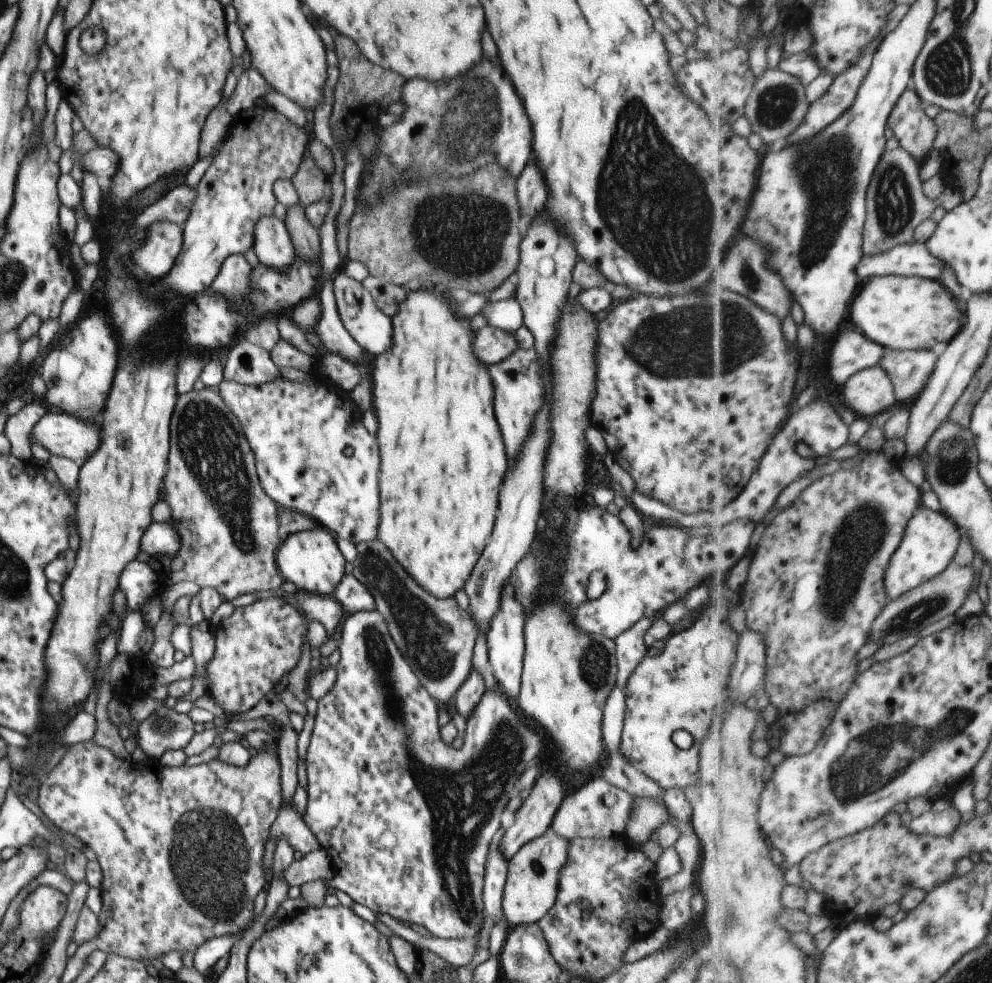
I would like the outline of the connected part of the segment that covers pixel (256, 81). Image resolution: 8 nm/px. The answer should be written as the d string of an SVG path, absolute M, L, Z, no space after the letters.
M254 67L243 70L232 96L226 100L226 110L231 115L237 115L242 110L250 108L258 98L274 90L264 77Z

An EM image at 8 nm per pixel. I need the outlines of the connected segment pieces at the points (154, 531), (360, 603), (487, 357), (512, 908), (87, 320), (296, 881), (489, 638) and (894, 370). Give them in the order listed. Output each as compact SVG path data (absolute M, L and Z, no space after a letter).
M169 521L152 524L140 540L140 551L148 552L150 556L170 554L170 556L175 557L178 550L180 550L180 546L180 536L178 536L178 532L174 530L172 523Z
M353 573L345 574L344 578L338 582L334 588L334 598L341 604L346 615L354 612L366 612L374 610L374 597L354 575Z
M483 326L472 340L472 352L482 364L500 362L512 356L518 349L514 332L504 332L494 326Z
M551 830L530 840L510 858L503 890L502 910L510 927L537 923L554 906L558 894L558 874L568 856L568 841Z
M98 310L89 312L85 318L82 316L76 328L61 336L58 344L41 360L40 373L46 383L45 398L50 409L74 416L80 422L96 422L112 386L116 354L118 344L104 316L98 314Z
M325 849L308 852L294 863L281 876L290 886L301 886L316 880L329 881L335 876L332 860Z
M512 577L504 590L502 590L502 598L500 598L500 608L498 612L492 616L490 620L490 628L486 632L486 644L488 647L488 660L492 664L492 672L498 686L502 688L502 692L506 694L508 699L516 700L521 688L521 676L523 670L523 656L525 650L524 642L524 624L525 617L522 604L514 598L514 588L512 588Z
M887 348L880 365L893 377L900 403L912 406L926 390L930 376L938 364L934 350L907 350Z

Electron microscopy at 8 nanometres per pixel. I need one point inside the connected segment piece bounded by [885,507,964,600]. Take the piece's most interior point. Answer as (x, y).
(931, 544)

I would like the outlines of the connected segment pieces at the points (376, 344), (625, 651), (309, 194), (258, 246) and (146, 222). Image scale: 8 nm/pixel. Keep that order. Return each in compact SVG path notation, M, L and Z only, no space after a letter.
M342 270L336 274L333 280L332 292L337 304L338 314L350 336L360 345L362 350L370 352L372 356L384 354L392 348L394 336L392 336L392 320L386 316L379 306L376 306L372 295L362 286L362 283L352 279Z
M652 617L641 618L632 628L626 630L615 639L615 655L617 658L616 686L624 691L630 674L636 670L640 660L646 656L648 647L644 636L654 624Z
M309 151L305 152L298 172L291 178L292 184L298 193L299 202L307 207L318 200L329 200L332 195L330 178L320 170Z
M264 216L254 228L254 246L259 262L284 272L294 264L295 248L285 221L276 216Z
M180 185L170 190L168 194L164 194L160 200L156 200L154 204L146 206L142 212L138 213L134 222L134 226L138 228L136 234L142 236L142 228L150 226L156 220L168 220L168 222L183 225L194 208L196 194L198 194L198 186L188 188L186 185Z

